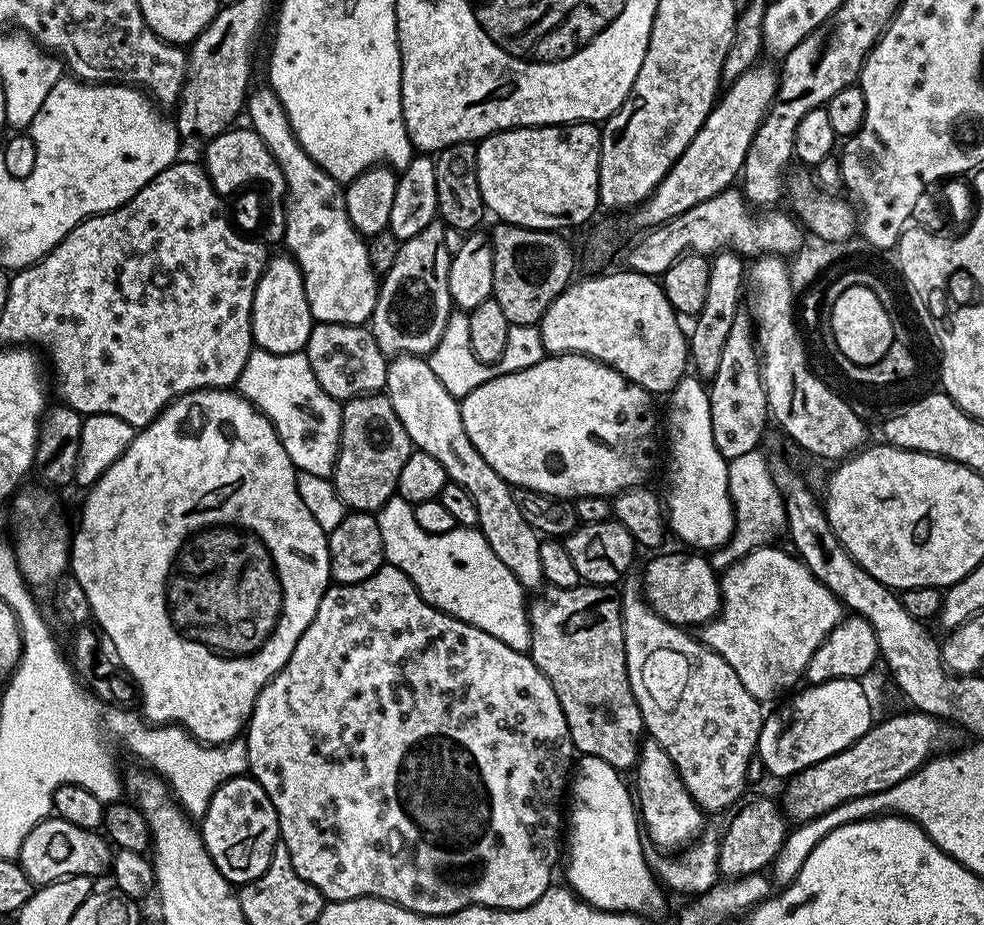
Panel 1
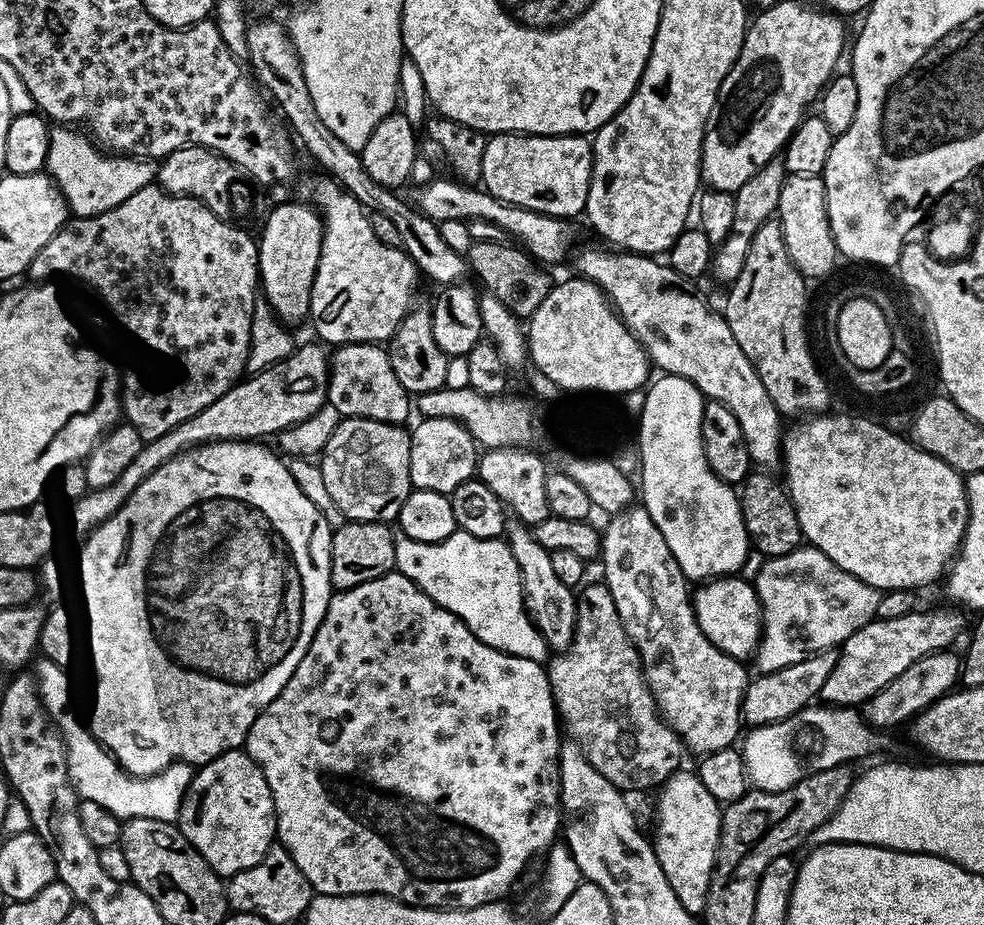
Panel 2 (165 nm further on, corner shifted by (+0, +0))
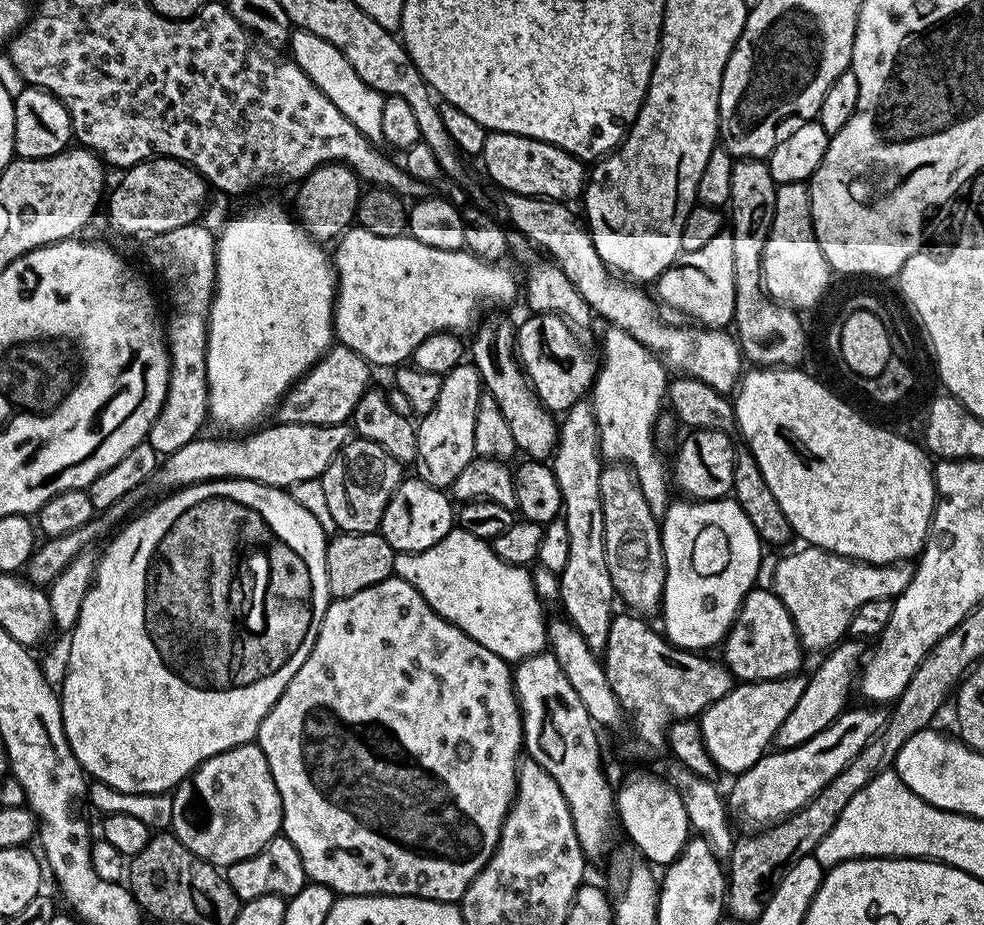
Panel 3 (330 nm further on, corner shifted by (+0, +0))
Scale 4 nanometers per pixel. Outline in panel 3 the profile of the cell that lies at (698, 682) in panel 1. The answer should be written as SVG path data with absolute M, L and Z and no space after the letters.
M622 464L605 467L600 474L602 514L606 530L606 566L610 570L616 595L636 614L649 614L661 607L664 599L664 547L660 524L650 514L634 474Z

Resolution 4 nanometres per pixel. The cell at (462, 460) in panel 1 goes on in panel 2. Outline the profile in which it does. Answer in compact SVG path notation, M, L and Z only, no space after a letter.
M517 520L509 521L506 529L506 542L510 546L514 560L519 566L523 578L525 608L532 623L543 634L551 651L564 651L572 644L573 632L576 629L576 594L555 576L551 565L551 553L538 542L535 533L529 525Z

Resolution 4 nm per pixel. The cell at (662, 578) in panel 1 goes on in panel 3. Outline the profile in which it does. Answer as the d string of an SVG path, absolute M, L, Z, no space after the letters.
M753 587L752 591L746 594L746 598L740 604L736 621L724 638L722 651L724 651L723 663L740 682L777 680L801 671L802 649L796 627L786 606L772 590Z

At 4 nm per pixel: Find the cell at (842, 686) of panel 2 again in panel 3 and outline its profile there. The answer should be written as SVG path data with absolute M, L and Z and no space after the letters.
M848 638L836 645L823 657L824 661L813 670L812 676L806 679L806 690L802 690L802 698L790 710L790 715L782 726L778 726L778 734L774 741L777 749L793 748L826 730L830 722L834 722L849 707L848 695L854 692L854 685L858 680L858 673L862 667L861 645Z

